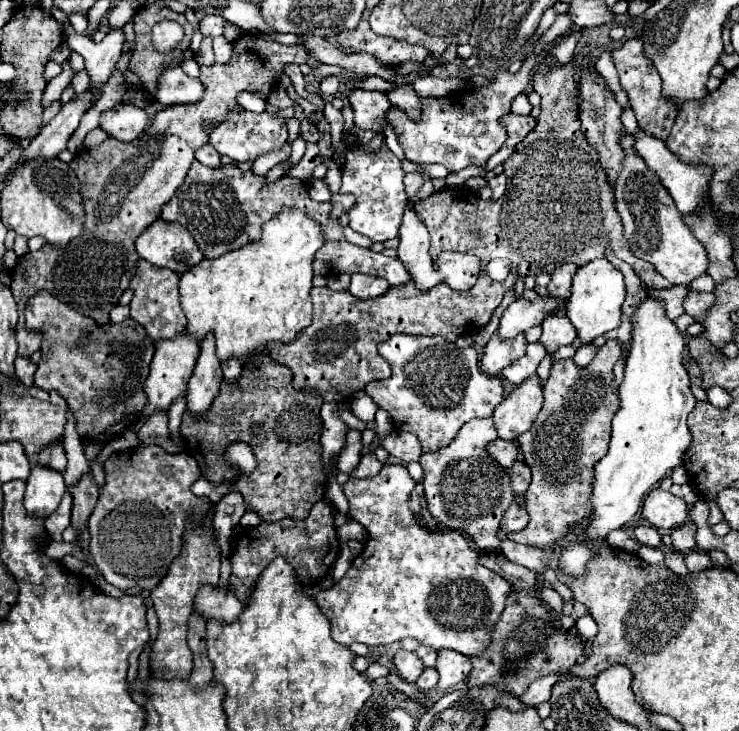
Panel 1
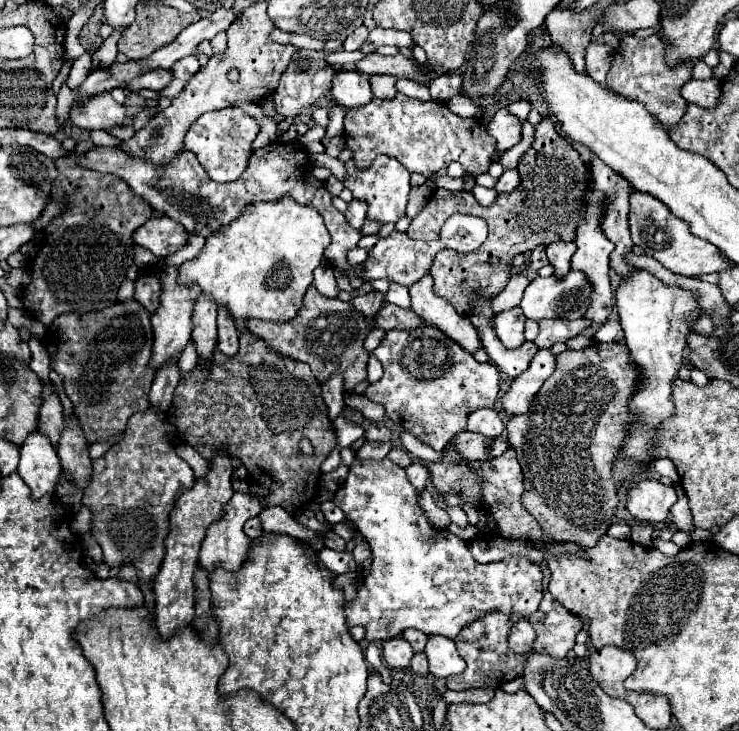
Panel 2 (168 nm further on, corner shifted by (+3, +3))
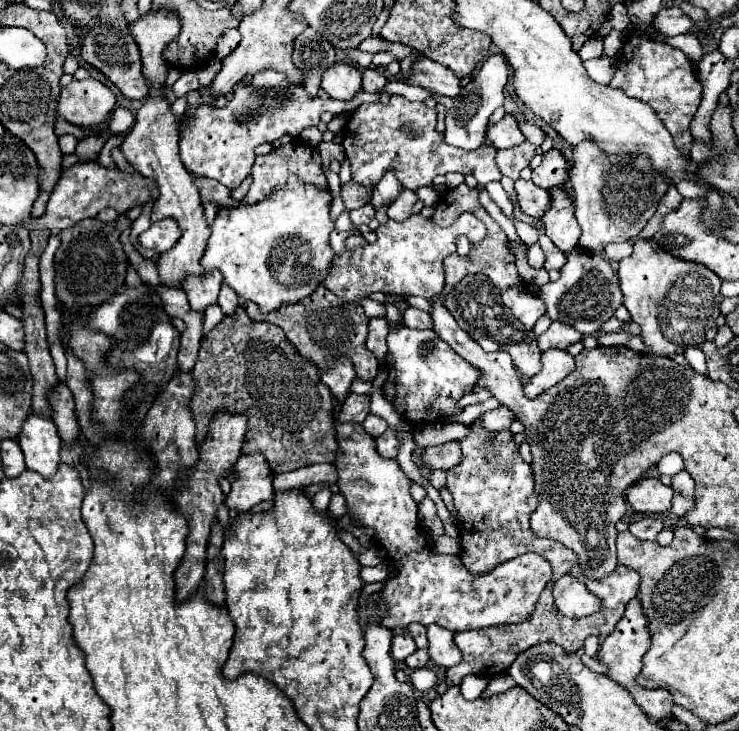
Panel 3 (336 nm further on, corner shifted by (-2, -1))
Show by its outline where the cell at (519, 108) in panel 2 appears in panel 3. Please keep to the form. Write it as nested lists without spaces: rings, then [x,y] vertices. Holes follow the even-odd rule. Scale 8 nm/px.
[[[522,119],[518,125],[520,125],[520,131],[524,133],[524,137],[526,137],[532,145],[540,145],[540,143],[542,143],[542,139],[544,139],[544,131],[542,131],[534,121]]]

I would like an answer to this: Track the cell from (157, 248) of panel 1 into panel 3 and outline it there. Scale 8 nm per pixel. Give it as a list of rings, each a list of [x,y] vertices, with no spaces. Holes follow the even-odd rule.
[[[162,219],[162,221],[152,223],[150,229],[140,235],[140,243],[142,243],[142,247],[152,249],[156,253],[166,253],[178,243],[180,235],[182,233],[180,233],[178,225],[174,223],[174,219]]]

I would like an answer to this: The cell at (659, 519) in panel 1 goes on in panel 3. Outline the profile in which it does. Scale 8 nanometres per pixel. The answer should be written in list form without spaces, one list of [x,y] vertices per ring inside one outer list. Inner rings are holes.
[[[644,477],[642,481],[638,481],[638,485],[634,483],[628,491],[626,491],[626,499],[632,505],[632,509],[636,513],[666,513],[670,509],[670,501],[674,497],[672,487],[662,485],[660,479],[652,479],[652,477]]]

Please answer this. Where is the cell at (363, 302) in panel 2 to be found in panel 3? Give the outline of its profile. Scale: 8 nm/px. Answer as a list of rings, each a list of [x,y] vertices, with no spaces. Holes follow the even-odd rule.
[[[372,317],[368,323],[368,337],[366,347],[382,361],[386,357],[386,335],[388,335],[388,321],[386,317]]]

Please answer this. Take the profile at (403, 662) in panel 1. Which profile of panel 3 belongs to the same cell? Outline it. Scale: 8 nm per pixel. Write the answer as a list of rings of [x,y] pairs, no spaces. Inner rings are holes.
[[[400,631],[392,637],[392,657],[398,661],[398,663],[404,663],[408,655],[412,655],[416,651],[416,645],[414,645],[414,639],[408,631]]]

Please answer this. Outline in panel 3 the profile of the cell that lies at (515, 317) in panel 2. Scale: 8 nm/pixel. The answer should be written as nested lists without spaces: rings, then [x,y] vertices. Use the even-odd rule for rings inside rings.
[[[510,287],[510,291],[502,293],[502,301],[528,331],[534,327],[538,317],[544,315],[542,299],[538,299],[534,293],[518,293],[516,287]]]

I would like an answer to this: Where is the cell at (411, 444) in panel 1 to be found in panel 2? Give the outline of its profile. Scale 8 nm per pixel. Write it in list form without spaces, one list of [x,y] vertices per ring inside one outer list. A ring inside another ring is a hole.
[[[369,425],[365,431],[367,441],[389,441],[391,439],[391,429],[385,425]]]

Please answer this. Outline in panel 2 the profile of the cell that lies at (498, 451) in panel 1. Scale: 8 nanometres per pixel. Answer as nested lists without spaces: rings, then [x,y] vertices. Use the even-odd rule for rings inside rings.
[[[463,431],[461,435],[455,435],[449,443],[467,461],[477,461],[477,459],[483,461],[483,459],[487,459],[489,447],[485,445],[485,437],[483,435],[477,435],[477,433],[471,433],[471,431]]]

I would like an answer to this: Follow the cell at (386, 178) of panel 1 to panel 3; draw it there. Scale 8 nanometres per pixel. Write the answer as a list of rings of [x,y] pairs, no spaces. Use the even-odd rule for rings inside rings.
[[[386,171],[384,173],[384,177],[382,177],[382,181],[380,183],[376,183],[374,185],[374,189],[372,189],[372,197],[370,197],[370,205],[374,207],[374,209],[380,209],[382,205],[392,205],[396,199],[398,199],[398,195],[404,191],[404,185],[400,183],[400,179],[396,177],[396,173],[394,171]]]

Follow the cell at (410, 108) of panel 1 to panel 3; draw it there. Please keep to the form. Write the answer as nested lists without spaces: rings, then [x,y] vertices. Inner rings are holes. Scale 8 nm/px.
[[[366,69],[362,73],[362,87],[364,87],[364,91],[368,91],[368,93],[382,93],[386,85],[388,85],[388,79],[382,73],[378,73],[376,69]]]

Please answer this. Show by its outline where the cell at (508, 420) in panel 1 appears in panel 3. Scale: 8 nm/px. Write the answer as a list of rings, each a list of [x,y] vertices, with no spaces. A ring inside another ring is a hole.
[[[548,349],[542,353],[542,365],[542,371],[534,375],[524,387],[524,395],[528,399],[538,397],[546,389],[562,381],[574,369],[574,357],[562,349]]]

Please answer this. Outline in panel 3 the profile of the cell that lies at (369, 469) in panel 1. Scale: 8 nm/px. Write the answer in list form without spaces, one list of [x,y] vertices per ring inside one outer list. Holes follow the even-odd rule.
[[[386,429],[386,433],[376,439],[376,451],[378,451],[378,455],[382,455],[386,459],[396,459],[398,447],[400,447],[400,443],[396,439],[394,429]]]

